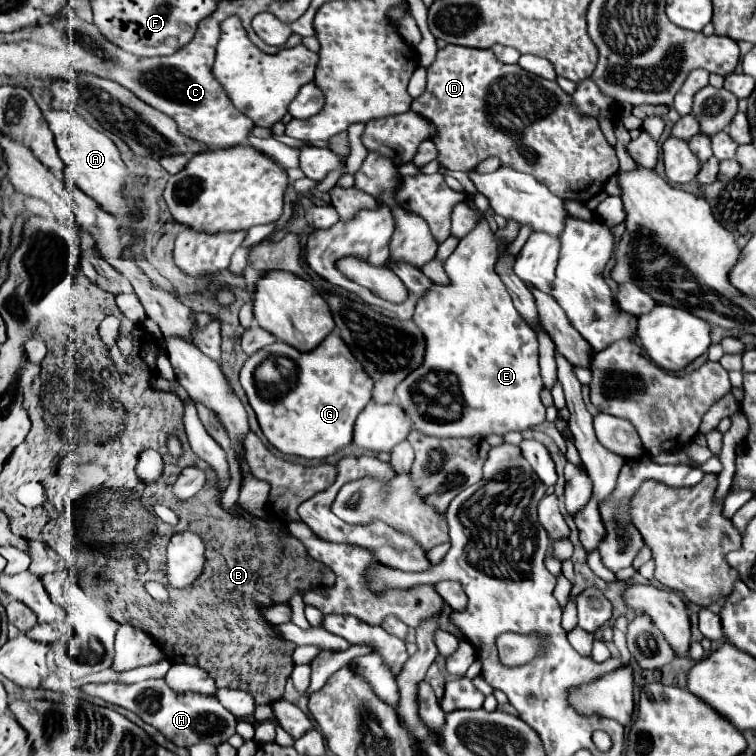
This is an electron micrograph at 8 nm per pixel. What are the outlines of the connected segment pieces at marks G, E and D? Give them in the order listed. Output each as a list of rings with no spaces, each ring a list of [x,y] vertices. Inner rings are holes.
[[[333,331],[321,345],[307,353],[301,353],[283,341],[257,351],[241,369],[241,387],[259,419],[263,435],[275,449],[305,459],[325,459],[353,441],[353,425],[363,407],[371,401],[373,379],[353,357],[345,341]],[[265,359],[275,361],[283,377],[279,383],[255,379],[255,369]]]
[[[479,219],[445,261],[451,285],[433,285],[415,307],[413,321],[425,333],[427,351],[423,365],[399,383],[397,401],[413,421],[413,429],[425,435],[505,435],[545,421],[545,407],[539,397],[543,381],[539,375],[537,337],[513,307],[497,273],[493,273],[495,261],[497,237],[489,231],[487,221]],[[415,397],[427,397],[427,403],[417,403]],[[421,409],[433,409],[433,413],[423,413]],[[435,409],[461,411],[461,417],[441,421]]]
[[[447,45],[445,49],[439,49],[435,61],[427,67],[427,87],[417,99],[413,99],[411,111],[425,117],[437,129],[433,143],[437,145],[437,161],[441,167],[449,171],[465,171],[465,165],[479,165],[487,157],[499,157],[501,165],[537,177],[537,181],[547,185],[547,189],[563,201],[573,199],[585,203],[619,171],[619,159],[601,133],[599,123],[591,117],[573,113],[573,101],[569,101],[569,95],[555,81],[551,85],[553,91],[545,95],[541,77],[525,73],[519,65],[499,63],[491,49]]]

